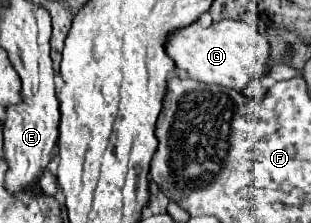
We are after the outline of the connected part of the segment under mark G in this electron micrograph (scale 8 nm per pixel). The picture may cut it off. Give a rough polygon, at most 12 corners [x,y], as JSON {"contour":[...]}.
{"contour":[[245,21],[193,23],[165,49],[191,79],[245,91],[269,43]]}

